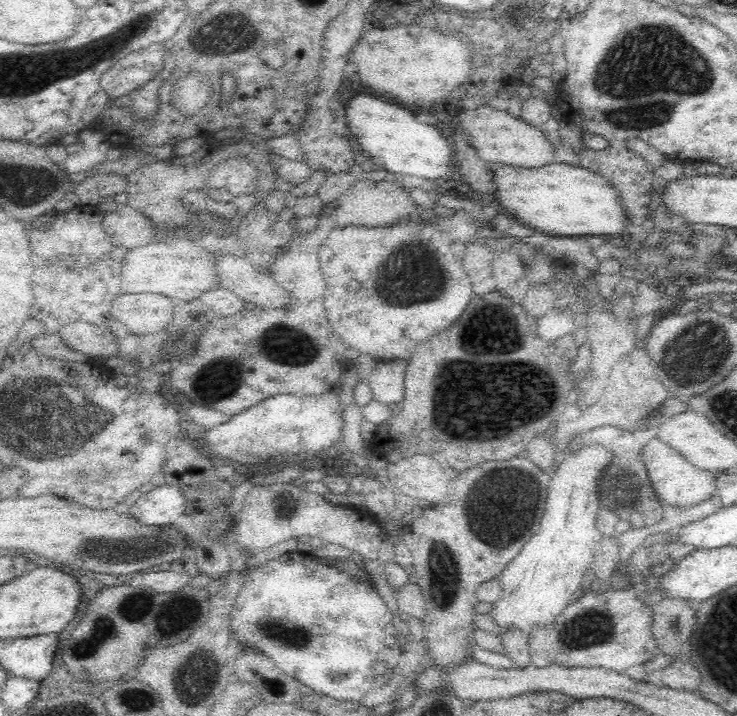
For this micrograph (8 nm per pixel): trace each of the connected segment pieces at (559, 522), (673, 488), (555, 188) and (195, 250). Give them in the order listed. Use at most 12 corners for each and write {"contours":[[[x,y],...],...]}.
{"contours":[[[586,448],[554,474],[538,533],[483,607],[502,637],[550,626],[604,538]],[[644,446],[653,491],[690,508],[716,493],[717,473],[696,468],[674,448]],[[565,163],[493,170],[503,211],[552,236],[633,231],[618,190]],[[186,238],[122,258],[122,292],[194,300],[218,284]]]}

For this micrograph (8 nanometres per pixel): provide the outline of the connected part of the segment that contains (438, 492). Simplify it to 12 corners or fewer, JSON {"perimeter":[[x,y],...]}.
{"perimeter":[[422,454],[388,463],[389,484],[430,504],[446,498],[453,477]]}

